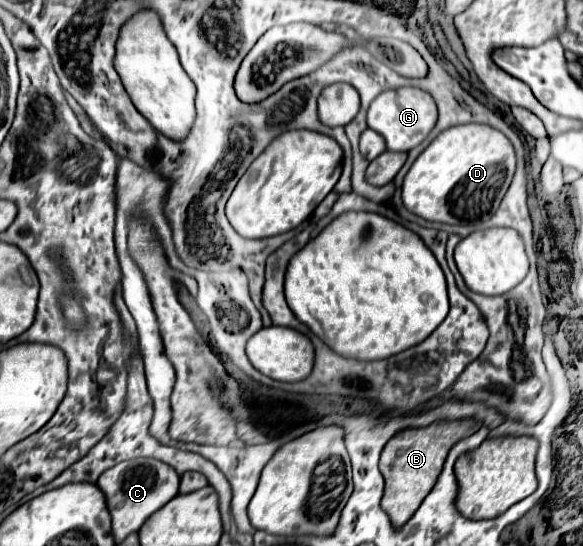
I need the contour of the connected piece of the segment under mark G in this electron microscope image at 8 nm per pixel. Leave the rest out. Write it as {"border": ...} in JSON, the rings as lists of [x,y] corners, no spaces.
{"border":[[[398,87],[380,93],[368,109],[368,127],[378,131],[386,139],[390,151],[410,151],[420,145],[428,133],[434,129],[438,119],[438,107],[434,97],[428,91],[418,87]]]}

